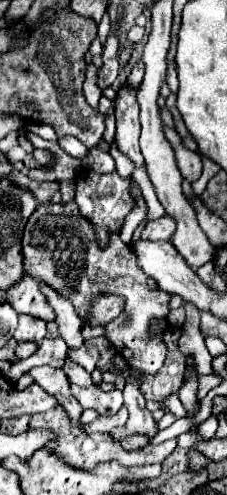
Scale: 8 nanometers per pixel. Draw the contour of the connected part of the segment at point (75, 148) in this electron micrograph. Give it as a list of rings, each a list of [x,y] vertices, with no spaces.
[[[64,136],[64,138],[58,138],[58,144],[64,152],[68,152],[70,156],[78,158],[78,160],[84,160],[88,156],[88,148],[74,136]]]

